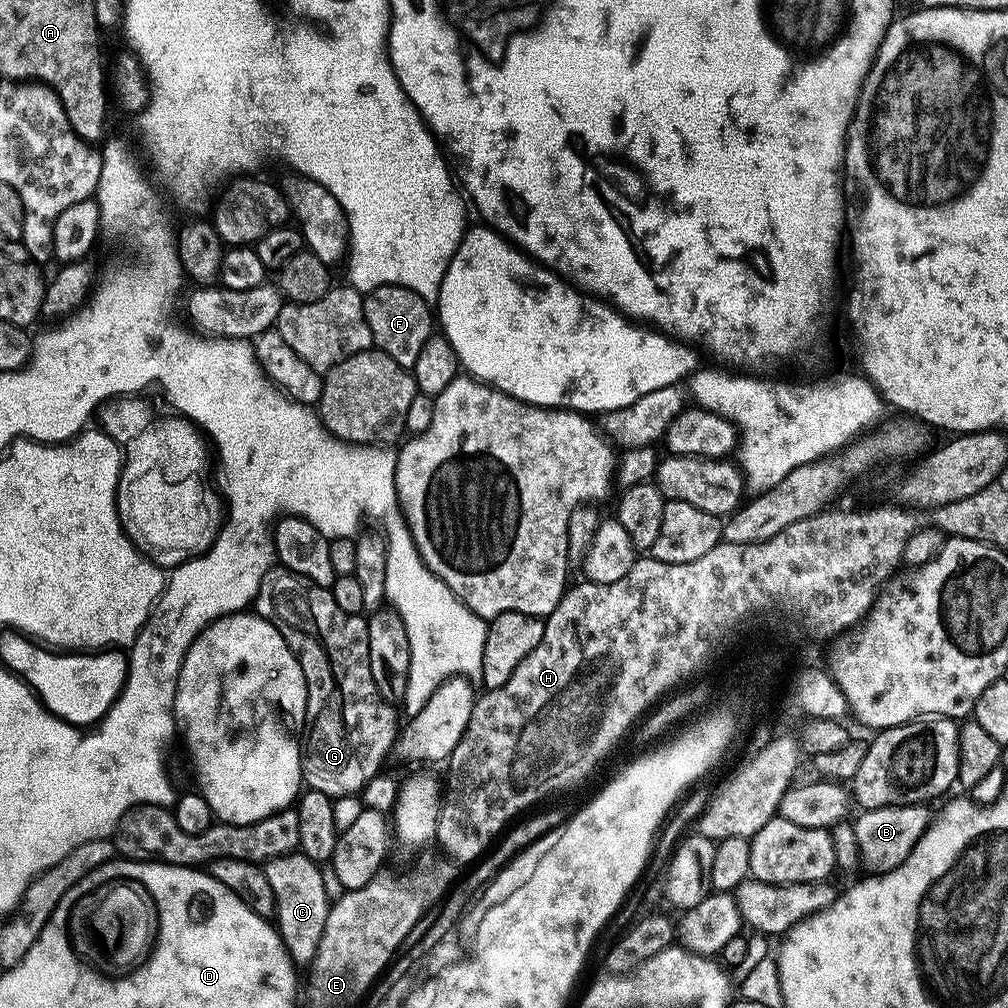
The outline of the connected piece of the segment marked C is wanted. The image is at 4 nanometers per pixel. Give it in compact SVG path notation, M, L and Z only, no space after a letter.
M297 850L290 853L289 856L276 856L273 860L267 861L263 865L266 878L270 882L270 890L274 890L276 899L276 914L274 917L275 927L278 929L284 949L292 958L293 965L300 964L311 965L316 959L316 951L320 945L322 934L326 930L326 918L330 907L328 900L328 888L324 885L324 876L321 869L311 860L306 858L303 852Z

